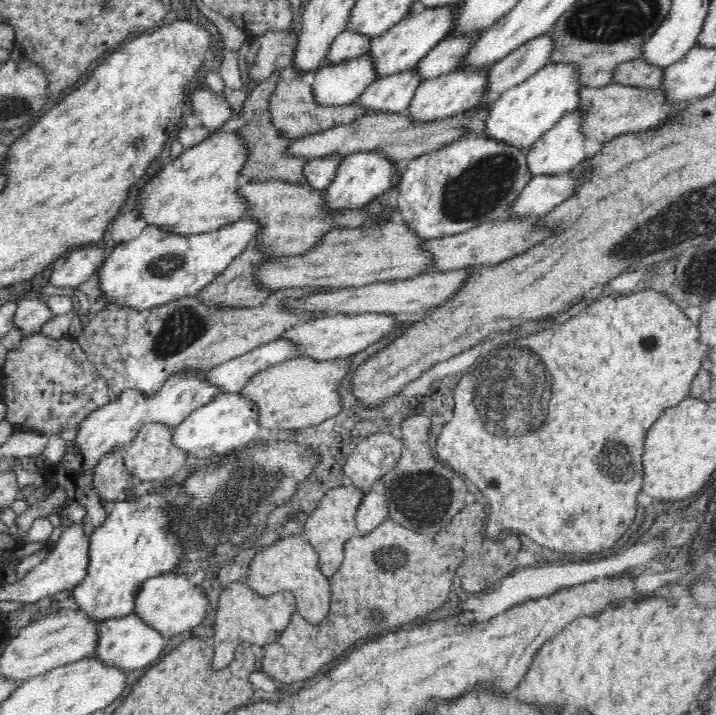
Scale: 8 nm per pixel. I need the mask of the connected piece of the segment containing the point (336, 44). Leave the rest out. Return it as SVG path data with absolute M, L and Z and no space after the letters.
M347 29L332 42L324 58L324 63L336 65L352 58L358 58L369 52L370 44L372 44L372 39L369 37L358 35Z

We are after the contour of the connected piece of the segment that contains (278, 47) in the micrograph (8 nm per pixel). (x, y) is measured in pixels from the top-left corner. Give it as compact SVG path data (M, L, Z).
M270 31L257 38L258 46L246 53L242 62L244 76L257 85L274 71L293 66L293 50L298 35L286 31Z

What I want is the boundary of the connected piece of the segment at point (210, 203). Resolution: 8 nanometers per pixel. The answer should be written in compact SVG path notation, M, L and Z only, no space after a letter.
M231 129L216 130L197 145L184 149L174 162L158 170L156 176L150 176L138 196L140 218L162 233L184 235L215 231L239 221L245 213L245 201L237 192L243 182L239 172L244 163L244 146Z

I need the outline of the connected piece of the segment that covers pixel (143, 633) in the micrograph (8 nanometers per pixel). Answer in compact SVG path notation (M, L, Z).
M130 613L122 618L114 618L111 621L102 621L97 626L97 645L94 647L94 660L101 664L126 673L138 670L154 662L166 645L168 639L157 630L150 629L144 621Z

